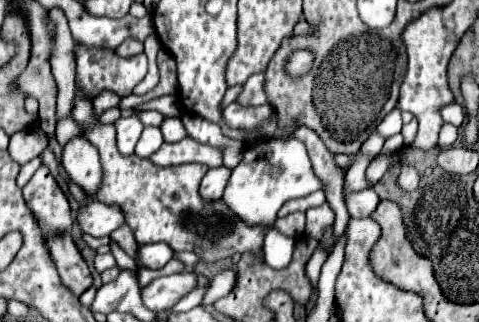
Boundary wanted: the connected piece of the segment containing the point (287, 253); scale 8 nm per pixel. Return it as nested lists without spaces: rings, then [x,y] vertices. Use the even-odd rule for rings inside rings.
[[[269,230],[265,236],[265,258],[271,268],[281,270],[293,256],[293,238],[279,234],[277,230]]]

